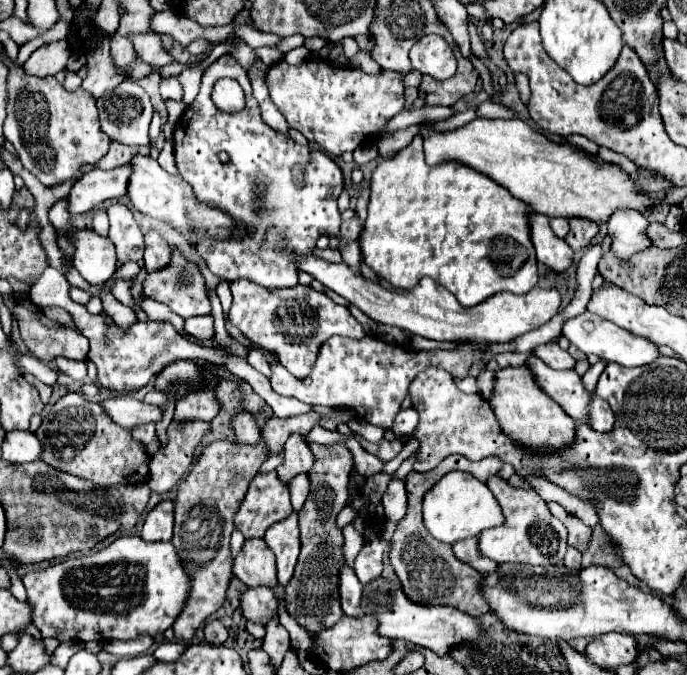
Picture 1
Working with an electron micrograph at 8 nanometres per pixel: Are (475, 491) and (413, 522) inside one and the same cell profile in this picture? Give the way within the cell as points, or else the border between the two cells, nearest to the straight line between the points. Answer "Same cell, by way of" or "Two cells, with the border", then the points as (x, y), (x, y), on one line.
Two cells, with the border (431, 536), (431, 533), (426, 529), (423, 520), (423, 500), (425, 499), (425, 495)

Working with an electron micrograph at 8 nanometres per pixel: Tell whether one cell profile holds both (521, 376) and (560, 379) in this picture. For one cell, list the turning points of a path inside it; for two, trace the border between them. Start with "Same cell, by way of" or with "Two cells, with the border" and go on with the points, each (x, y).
Two cells, with the border (526, 364), (531, 367), (534, 377), (541, 385), (541, 388), (577, 422)

